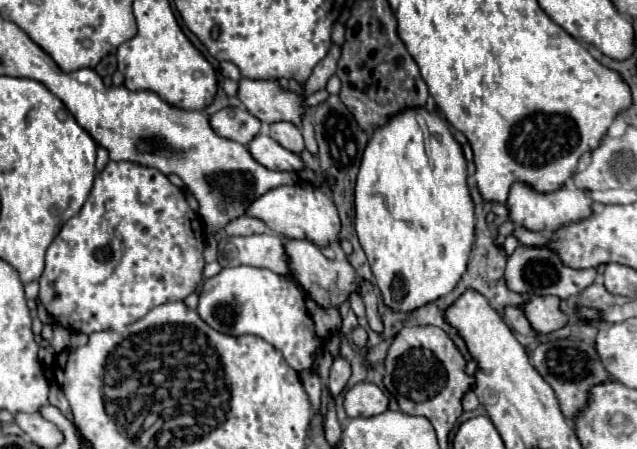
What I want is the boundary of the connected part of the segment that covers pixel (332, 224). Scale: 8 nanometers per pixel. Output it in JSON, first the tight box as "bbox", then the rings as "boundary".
{"bbox":[248,183,340,247],"boundary":[[[296,183],[290,187],[276,187],[262,197],[258,197],[250,207],[248,215],[262,219],[276,235],[284,239],[306,239],[316,247],[328,247],[338,241],[340,235],[340,219],[334,201],[328,193],[312,183]]]}

